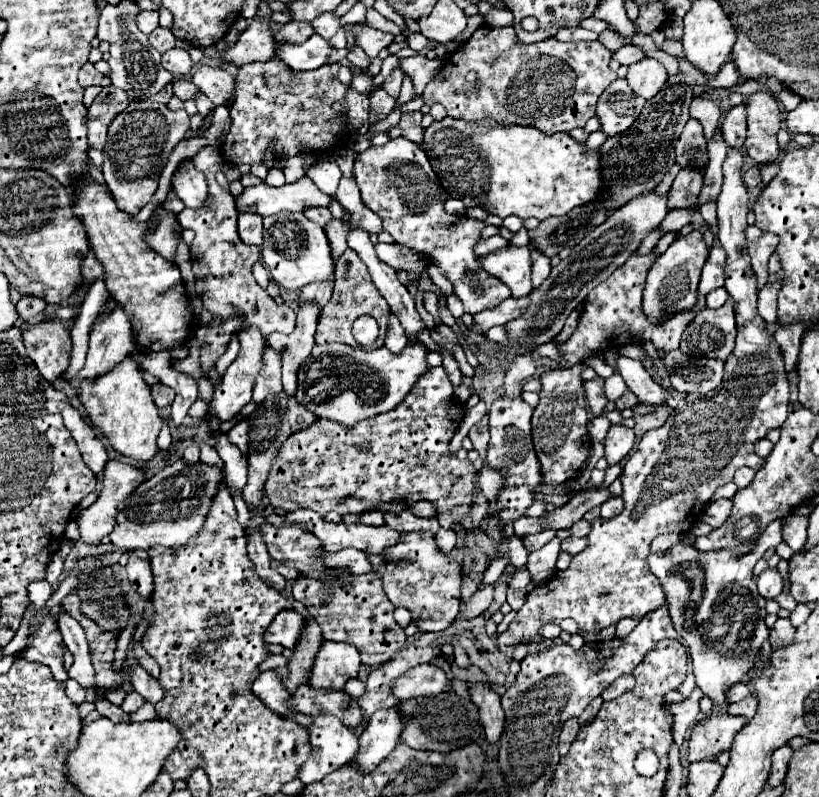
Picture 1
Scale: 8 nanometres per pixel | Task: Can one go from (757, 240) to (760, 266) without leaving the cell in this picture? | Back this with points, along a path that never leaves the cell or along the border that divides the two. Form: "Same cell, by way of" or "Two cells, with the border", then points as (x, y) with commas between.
Same cell, by way of (753, 254)

